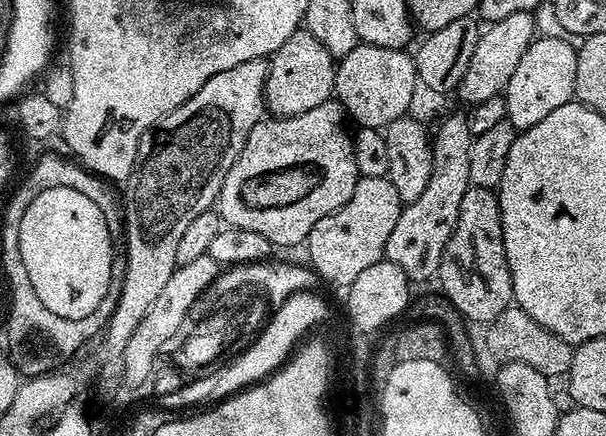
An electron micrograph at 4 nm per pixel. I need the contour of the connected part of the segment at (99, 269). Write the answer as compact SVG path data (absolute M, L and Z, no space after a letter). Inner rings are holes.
M54 187L36 195L31 205L20 210L18 245L28 278L48 311L85 316L107 295L111 282L113 244L107 223L96 200L88 192Z

